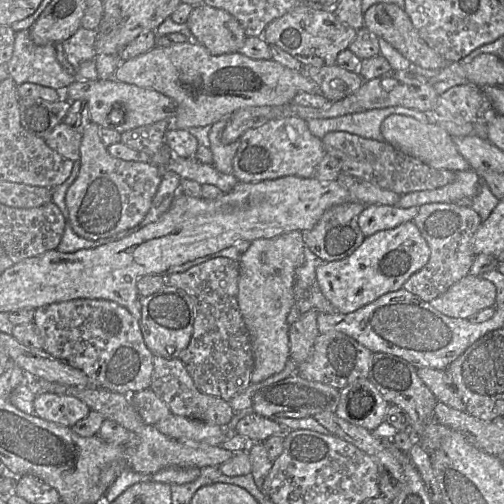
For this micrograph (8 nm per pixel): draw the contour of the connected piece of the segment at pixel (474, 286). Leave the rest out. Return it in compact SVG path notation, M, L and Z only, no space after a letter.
M467 275L430 303L446 316L469 319L495 306L496 291L492 282L479 276Z

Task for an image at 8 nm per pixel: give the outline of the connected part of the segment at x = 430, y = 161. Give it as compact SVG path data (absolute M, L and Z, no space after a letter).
M392 114L384 119L380 129L387 143L434 169L453 172L470 169L469 163L459 153L453 138L436 123L422 123L409 116Z

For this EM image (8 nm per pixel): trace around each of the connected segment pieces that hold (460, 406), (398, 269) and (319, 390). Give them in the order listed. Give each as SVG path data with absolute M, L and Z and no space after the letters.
M418 368L418 376L430 389L436 400L452 408L465 411L465 405L452 384L446 370Z
M414 221L381 230L366 237L348 257L325 262L316 269L319 288L334 309L342 314L354 312L382 295L401 289L430 258L430 248Z
M293 375L277 381L258 391L252 402L253 412L268 419L308 418L321 412L335 412L340 401L340 390L303 377Z

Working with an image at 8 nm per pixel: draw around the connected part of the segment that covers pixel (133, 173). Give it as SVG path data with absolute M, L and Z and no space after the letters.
M90 122L83 130L80 171L65 194L70 225L78 236L88 240L110 237L140 224L161 182L161 170L156 166L110 156L98 135L99 128Z

